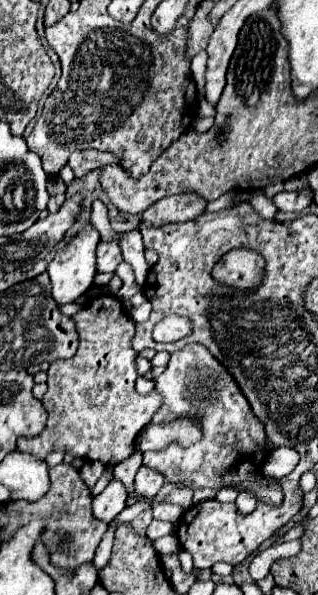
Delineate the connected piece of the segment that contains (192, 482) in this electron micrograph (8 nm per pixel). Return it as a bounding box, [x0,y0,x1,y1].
[144,344,282,506]

